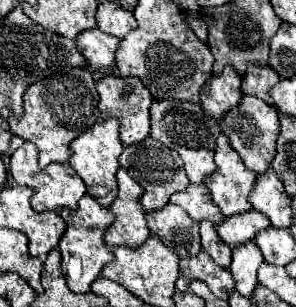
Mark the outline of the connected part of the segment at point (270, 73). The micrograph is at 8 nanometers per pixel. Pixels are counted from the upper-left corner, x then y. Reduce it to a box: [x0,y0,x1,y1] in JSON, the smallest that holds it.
[241,64,279,104]

